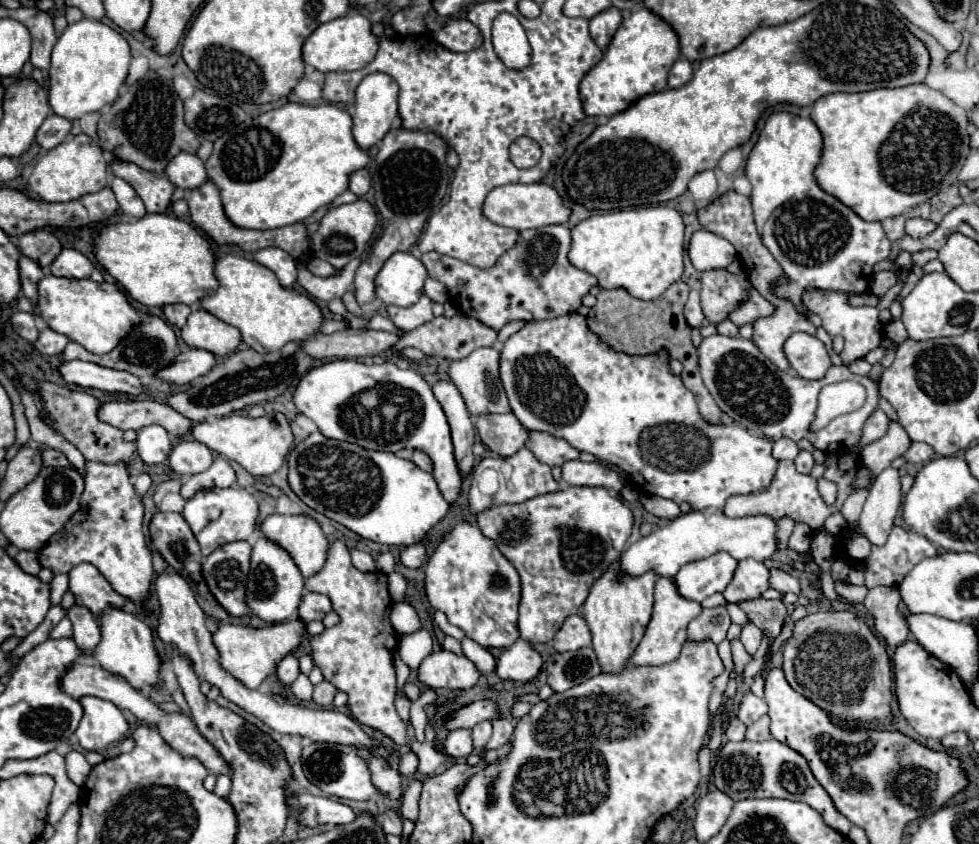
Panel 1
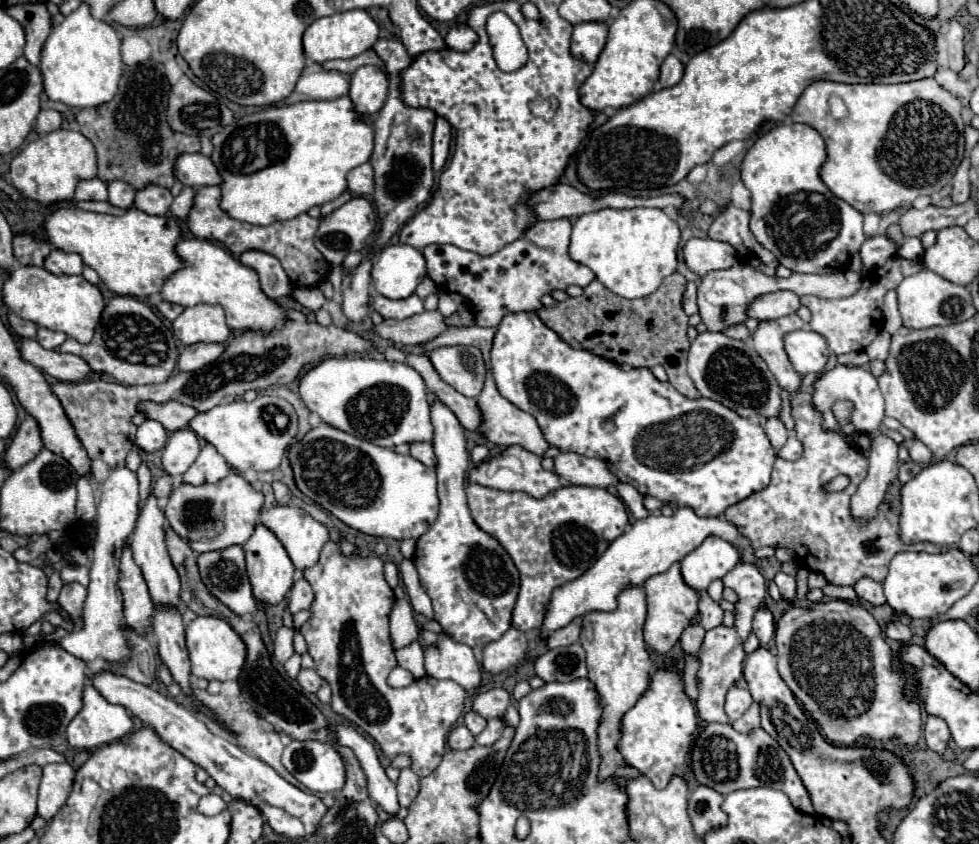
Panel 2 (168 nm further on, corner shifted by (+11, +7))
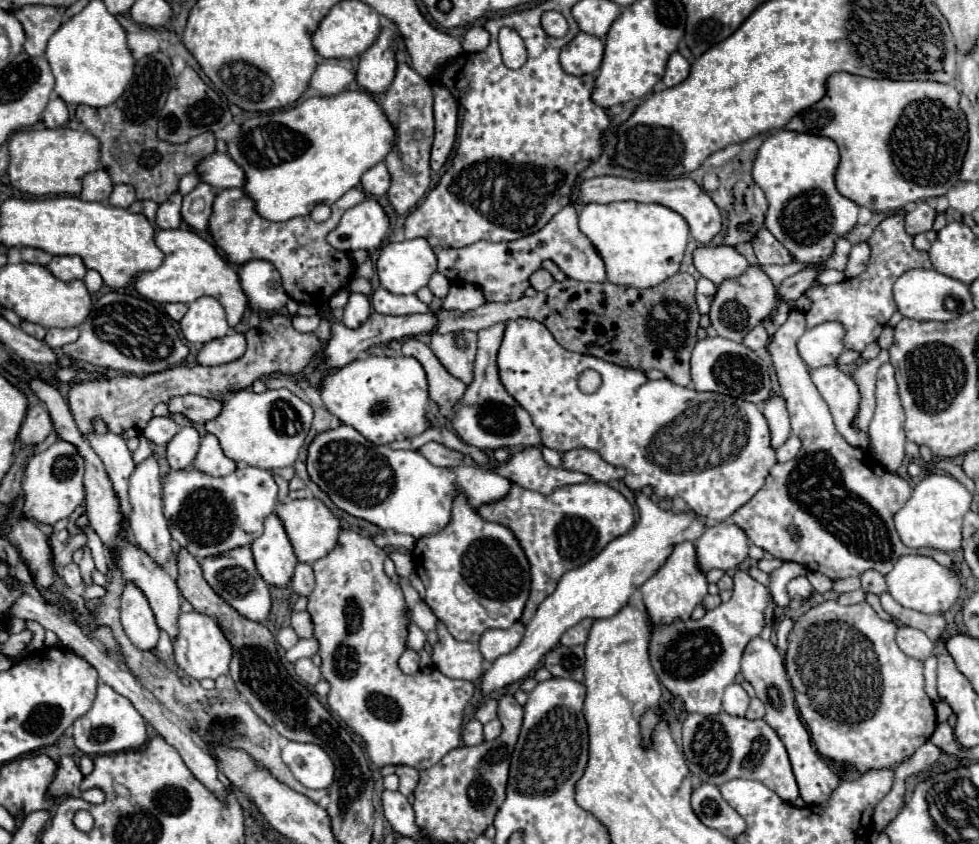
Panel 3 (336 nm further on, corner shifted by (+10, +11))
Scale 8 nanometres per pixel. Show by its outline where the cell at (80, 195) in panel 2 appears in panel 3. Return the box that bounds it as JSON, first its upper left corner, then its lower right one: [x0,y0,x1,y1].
[80,168,114,204]

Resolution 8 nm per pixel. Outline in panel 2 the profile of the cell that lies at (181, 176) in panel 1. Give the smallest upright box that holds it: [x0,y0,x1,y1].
[177,154,221,188]

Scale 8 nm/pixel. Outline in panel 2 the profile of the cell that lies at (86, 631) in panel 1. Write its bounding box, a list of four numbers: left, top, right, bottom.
[57,582,87,620]

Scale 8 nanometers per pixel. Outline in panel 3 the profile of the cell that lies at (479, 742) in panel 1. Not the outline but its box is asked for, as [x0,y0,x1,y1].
[476,700,496,724]

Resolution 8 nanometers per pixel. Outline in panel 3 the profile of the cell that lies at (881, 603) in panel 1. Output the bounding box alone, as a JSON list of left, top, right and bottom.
[896,626,934,660]

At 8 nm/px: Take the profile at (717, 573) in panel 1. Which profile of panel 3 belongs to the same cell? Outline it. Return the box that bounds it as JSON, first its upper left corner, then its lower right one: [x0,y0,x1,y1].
[696,524,748,574]

